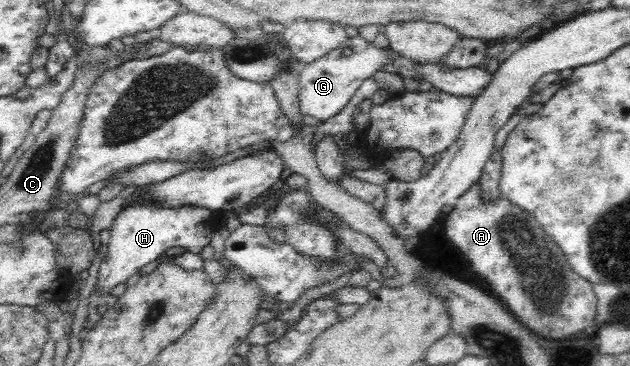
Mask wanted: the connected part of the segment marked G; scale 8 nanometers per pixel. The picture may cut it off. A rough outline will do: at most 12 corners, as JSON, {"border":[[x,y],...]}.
{"border":[[356,35],[300,72],[301,114],[339,114],[399,57]]}

